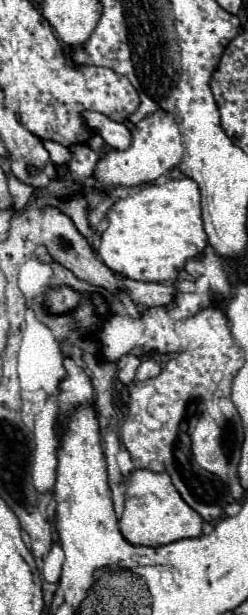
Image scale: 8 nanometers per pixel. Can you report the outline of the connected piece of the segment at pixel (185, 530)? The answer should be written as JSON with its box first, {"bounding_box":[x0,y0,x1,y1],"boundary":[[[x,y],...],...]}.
{"bounding_box":[119,470,203,546],"boundary":[[[133,470],[125,478],[125,508],[119,520],[119,530],[131,544],[143,546],[161,546],[179,538],[199,536],[203,520],[201,516],[187,506],[187,502],[179,496],[167,472],[153,470]]]}

